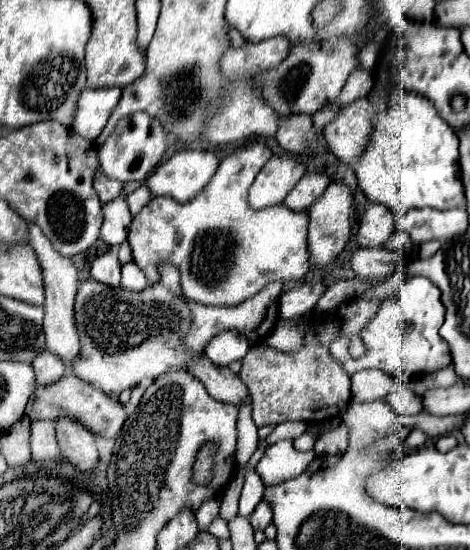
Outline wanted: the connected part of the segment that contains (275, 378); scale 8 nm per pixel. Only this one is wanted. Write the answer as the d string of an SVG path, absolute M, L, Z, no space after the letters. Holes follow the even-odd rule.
M351 299L341 303L337 313L327 317L323 325L319 319L311 319L305 329L305 347L297 353L281 353L265 343L255 345L247 357L243 359L243 367L239 371L239 379L247 385L249 395L253 399L253 421L257 427L263 425L279 425L285 421L323 421L333 419L339 411L347 409L351 399L351 383L349 375L341 361L337 361L329 353L329 345L335 337L345 331L345 335L353 337L353 343L359 343L361 329L375 317L379 309L379 301L357 301ZM341 323L341 325L333 325Z

